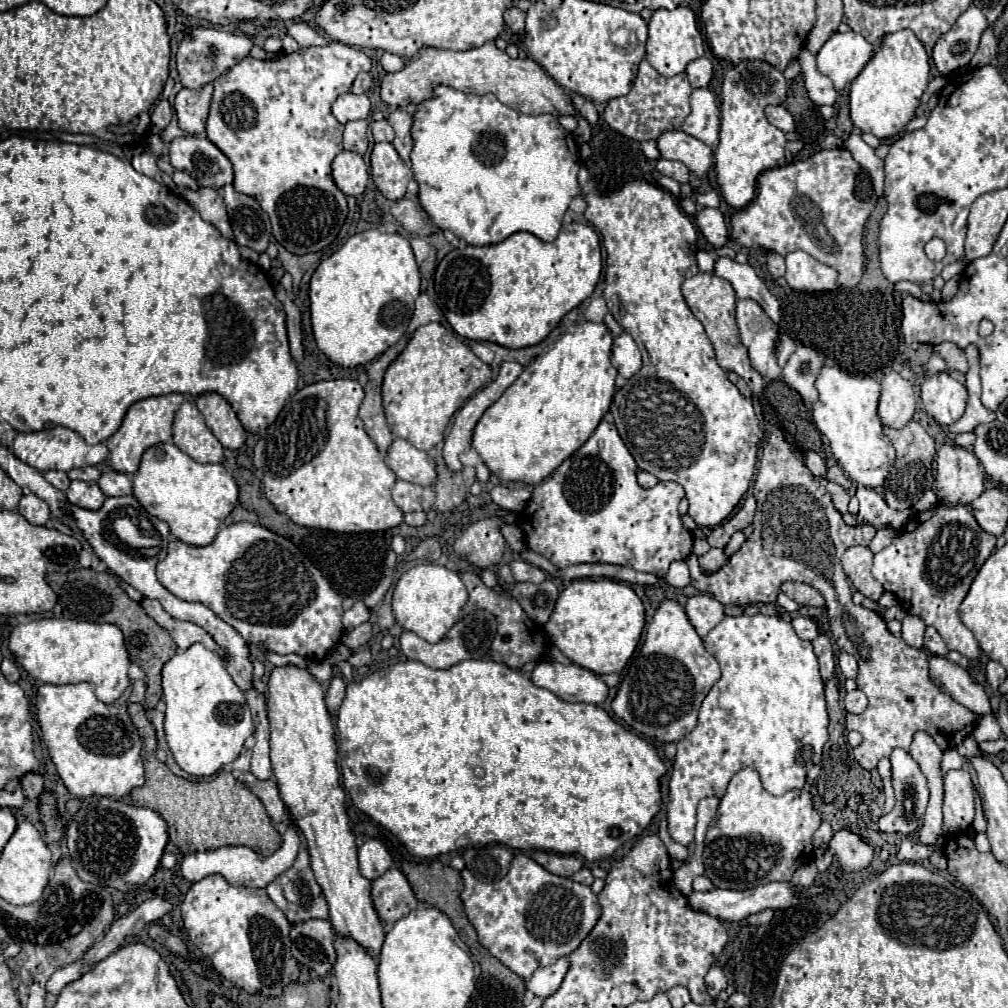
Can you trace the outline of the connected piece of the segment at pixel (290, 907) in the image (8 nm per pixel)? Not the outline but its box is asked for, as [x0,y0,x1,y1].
[267,847,329,923]

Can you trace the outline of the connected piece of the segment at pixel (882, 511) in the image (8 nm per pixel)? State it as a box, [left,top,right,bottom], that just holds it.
[857,485,911,529]

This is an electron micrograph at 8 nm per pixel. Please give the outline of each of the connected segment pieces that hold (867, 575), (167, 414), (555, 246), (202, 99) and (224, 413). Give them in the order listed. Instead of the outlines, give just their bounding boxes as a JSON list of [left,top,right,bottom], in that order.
[[841,547,883,601],[107,393,185,475],[435,223,599,349],[175,85,213,135],[195,393,245,449]]

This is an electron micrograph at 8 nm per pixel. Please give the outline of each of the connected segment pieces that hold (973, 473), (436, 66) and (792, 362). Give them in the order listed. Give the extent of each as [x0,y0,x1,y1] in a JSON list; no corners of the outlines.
[[935,445,985,505],[381,41,577,115],[783,345,825,409]]

